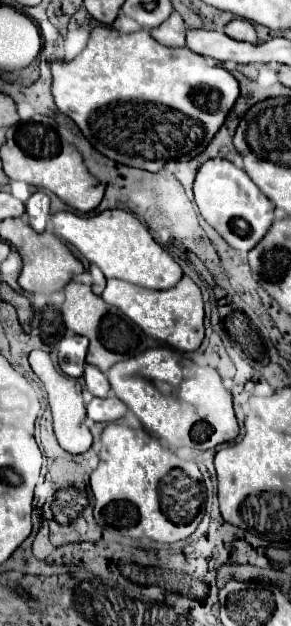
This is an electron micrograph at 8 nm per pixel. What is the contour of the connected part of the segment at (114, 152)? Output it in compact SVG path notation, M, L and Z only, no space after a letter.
M100 25L92 31L88 45L78 57L72 61L52 61L52 95L56 107L68 115L92 147L108 159L124 159L124 147L136 147L136 135L116 135L120 127L116 127L116 119L104 119L104 111L112 111L112 107L120 107L120 103L152 103L152 107L172 107L172 111L180 111L184 119L192 119L192 123L200 127L200 135L196 135L196 139L200 139L200 143L196 143L196 151L202 153L222 127L228 111L238 99L238 93L238 81L224 67L208 65L202 55L196 55L188 47L164 47L152 39L148 29L120 33L108 25Z

